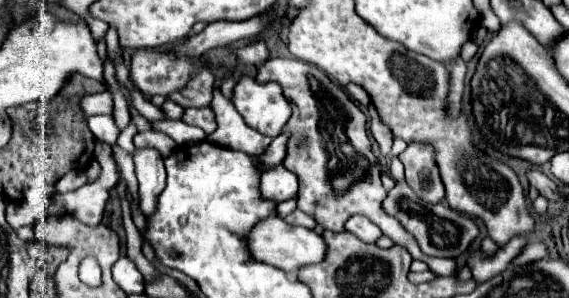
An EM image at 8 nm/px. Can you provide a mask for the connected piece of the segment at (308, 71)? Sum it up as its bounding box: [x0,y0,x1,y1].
[256,57,456,275]

